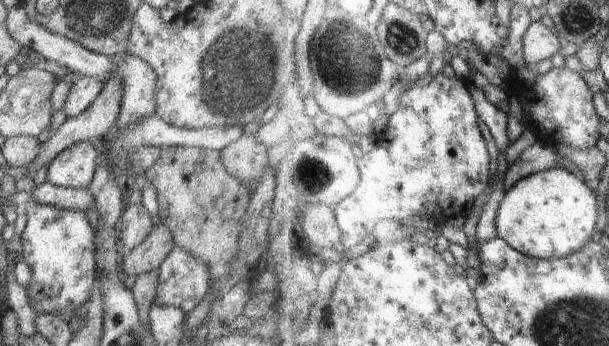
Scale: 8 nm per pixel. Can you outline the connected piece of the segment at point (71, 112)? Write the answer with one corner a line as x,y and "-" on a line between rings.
82,77
72,82
71,91
67,95
67,103
63,107
67,118
81,115
94,101
103,89
103,84
93,77

